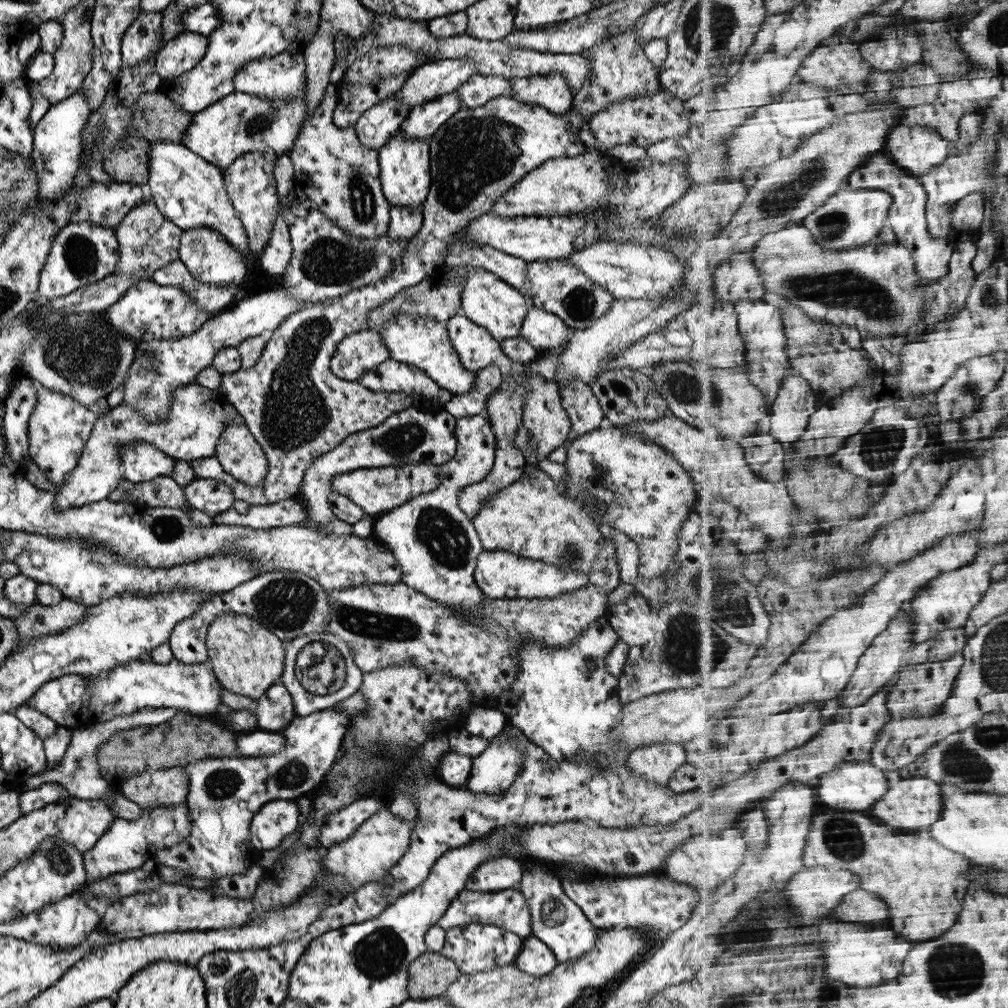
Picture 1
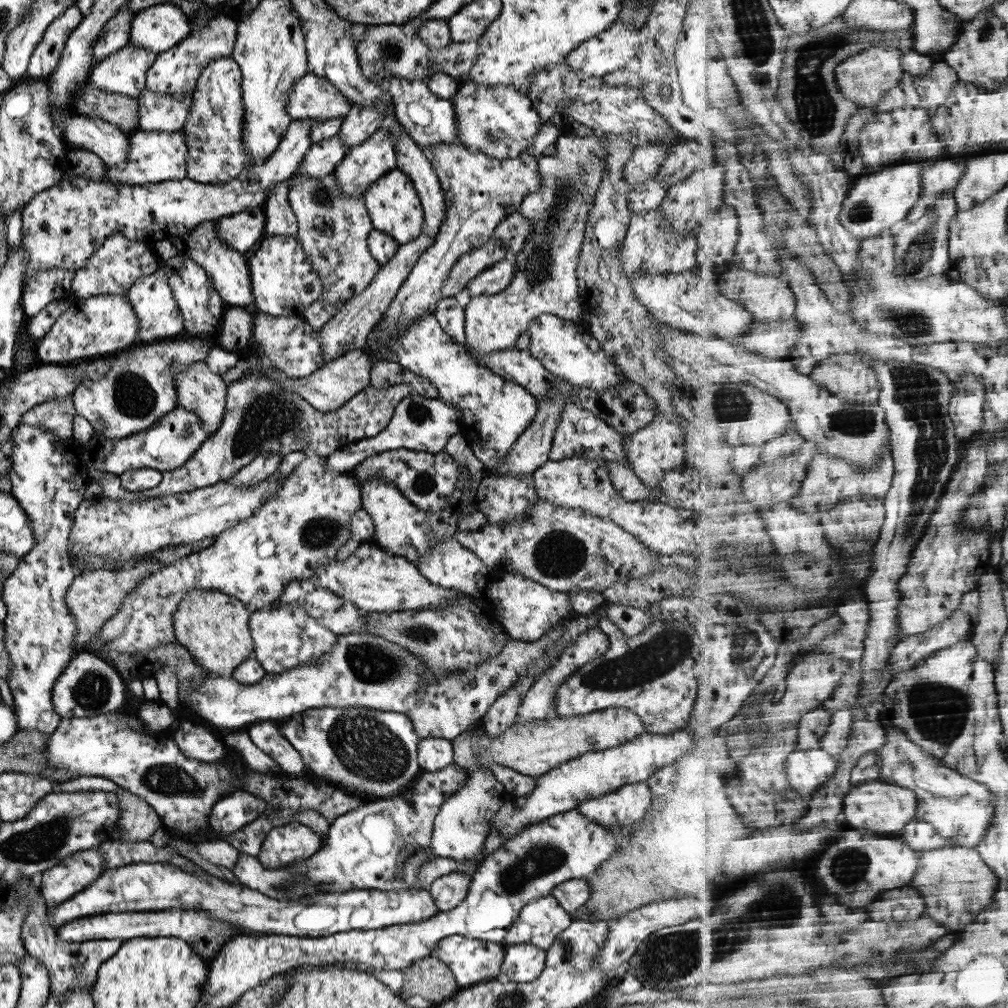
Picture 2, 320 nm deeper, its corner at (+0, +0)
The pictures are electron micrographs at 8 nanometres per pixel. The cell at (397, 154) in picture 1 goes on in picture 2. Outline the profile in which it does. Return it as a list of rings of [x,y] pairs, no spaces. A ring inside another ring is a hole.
[[[393,167],[372,182],[365,189],[362,199],[372,228],[384,232],[397,244],[405,244],[421,234],[424,216],[419,197],[415,194],[411,181],[398,168]]]

